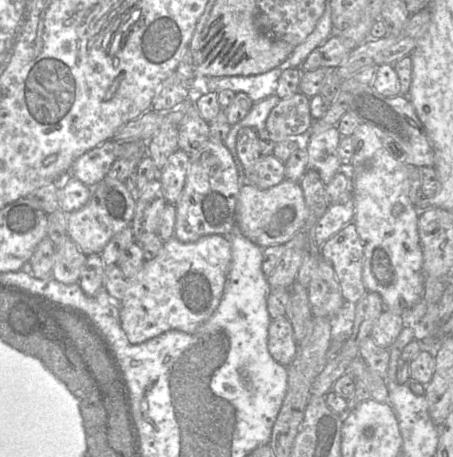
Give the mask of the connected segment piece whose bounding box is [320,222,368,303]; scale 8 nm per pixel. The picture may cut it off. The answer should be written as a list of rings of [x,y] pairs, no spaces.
[[[350,222],[320,246],[321,256],[331,264],[346,302],[357,303],[368,291],[363,281],[364,246],[355,224]]]

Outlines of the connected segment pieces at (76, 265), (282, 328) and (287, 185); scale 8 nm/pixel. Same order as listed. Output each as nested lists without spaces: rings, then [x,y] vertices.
[[[69,236],[54,245],[52,277],[64,284],[78,283],[86,257]]]
[[[286,315],[272,319],[268,329],[268,350],[278,363],[288,367],[296,352],[297,343],[291,322]]]
[[[285,178],[279,184],[260,189],[249,182],[242,183],[236,205],[236,225],[241,233],[262,248],[288,242],[305,225],[309,209],[299,182]]]

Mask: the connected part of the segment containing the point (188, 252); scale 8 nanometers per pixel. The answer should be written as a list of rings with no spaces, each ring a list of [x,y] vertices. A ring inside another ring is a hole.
[[[211,234],[184,243],[173,237],[152,260],[145,260],[139,273],[128,278],[128,287],[119,303],[120,321],[131,344],[140,344],[169,330],[194,333],[218,308],[231,264],[231,243],[227,236]]]

